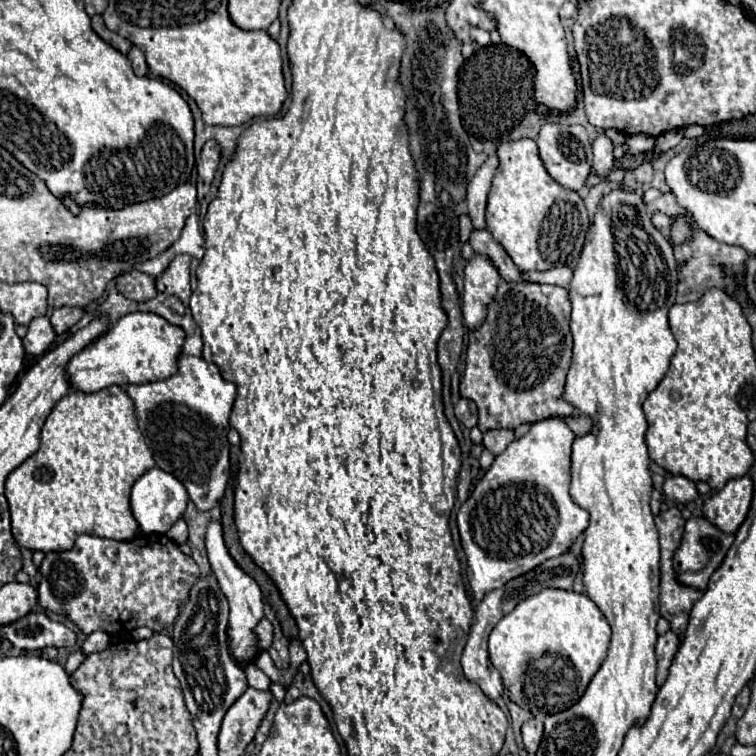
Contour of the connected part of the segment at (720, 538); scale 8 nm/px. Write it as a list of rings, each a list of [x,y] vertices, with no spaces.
[[[703,516],[689,518],[685,522],[683,540],[681,540],[681,544],[679,544],[679,548],[675,550],[675,556],[673,556],[675,578],[679,580],[679,584],[695,588],[695,590],[705,590],[711,574],[723,562],[723,558],[725,558],[725,554],[727,554],[727,550],[729,550],[731,544],[733,544],[733,534],[721,532],[719,528],[715,528],[713,524],[709,524]]]

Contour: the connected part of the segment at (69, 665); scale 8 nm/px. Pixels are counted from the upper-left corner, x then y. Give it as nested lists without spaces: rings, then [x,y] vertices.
[[[81,649],[71,652],[64,666],[66,673],[71,675],[79,667],[81,662],[85,660],[85,656],[86,654],[84,654]]]

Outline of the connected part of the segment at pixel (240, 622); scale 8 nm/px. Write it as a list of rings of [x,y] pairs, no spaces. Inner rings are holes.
[[[213,520],[207,524],[207,534],[205,534],[205,548],[207,548],[207,558],[211,564],[211,570],[215,574],[215,578],[219,580],[219,586],[223,590],[223,594],[229,600],[229,608],[231,608],[231,616],[229,616],[229,648],[233,652],[233,656],[237,660],[251,660],[257,656],[259,648],[257,648],[257,636],[253,634],[253,628],[257,626],[257,622],[263,618],[263,602],[261,602],[261,590],[257,586],[257,582],[245,574],[237,562],[231,558],[225,542],[223,542],[223,530],[221,530],[221,522]]]

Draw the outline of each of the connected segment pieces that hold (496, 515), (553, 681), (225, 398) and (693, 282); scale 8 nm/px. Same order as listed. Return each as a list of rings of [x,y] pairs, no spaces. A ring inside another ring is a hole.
[[[545,418],[535,422],[523,438],[513,440],[507,450],[495,458],[489,472],[479,480],[471,496],[459,508],[457,526],[461,532],[463,550],[467,554],[467,576],[473,598],[481,600],[487,592],[501,588],[509,580],[537,568],[543,560],[561,556],[587,528],[589,512],[579,508],[569,496],[573,440],[575,434],[561,418]]]
[[[547,588],[515,606],[515,610],[503,616],[491,636],[489,636],[489,658],[503,678],[503,686],[509,690],[509,698],[527,708],[535,718],[545,718],[547,714],[557,714],[571,708],[579,696],[583,696],[591,676],[599,670],[601,662],[607,656],[611,640],[611,628],[607,618],[601,614],[597,604],[573,590],[555,590]]]
[[[179,356],[179,372],[167,380],[129,386],[127,394],[139,410],[143,432],[157,466],[171,472],[189,492],[199,510],[213,508],[229,480],[229,414],[237,386],[221,376],[217,364],[197,356]]]
[[[697,230],[693,238],[687,240],[687,244],[683,246],[675,246],[675,258],[679,264],[679,288],[677,288],[677,302],[695,302],[703,296],[705,290],[709,288],[723,288],[729,294],[735,294],[735,282],[731,278],[731,272],[739,272],[745,270],[745,258],[747,252],[739,246],[729,246],[729,244],[721,244],[715,238],[707,236],[705,232]],[[719,264],[727,264],[727,274],[723,274],[719,270]]]

